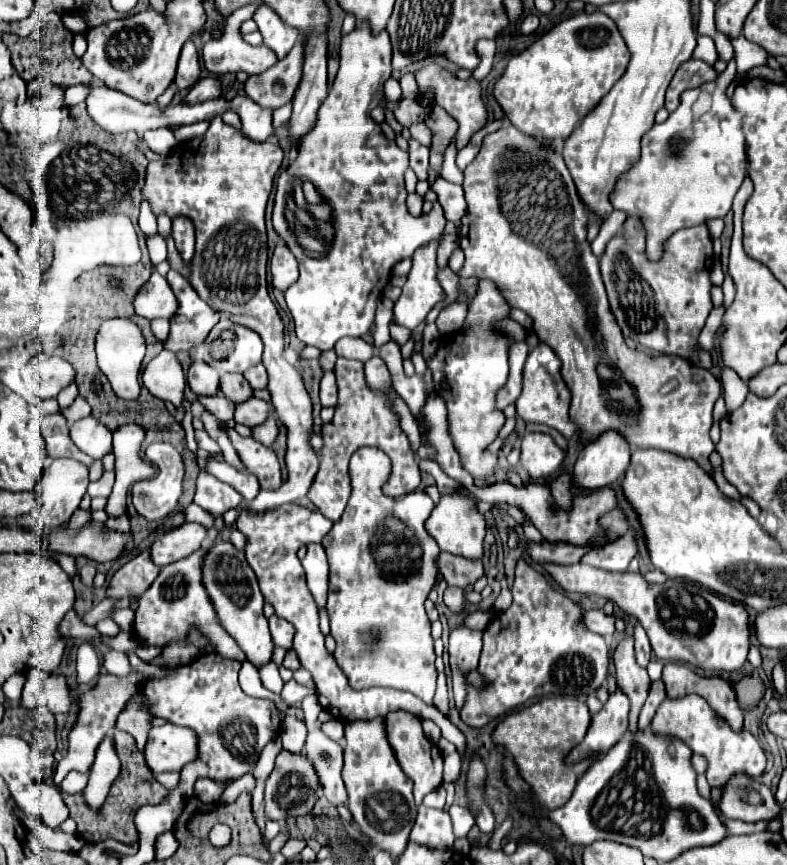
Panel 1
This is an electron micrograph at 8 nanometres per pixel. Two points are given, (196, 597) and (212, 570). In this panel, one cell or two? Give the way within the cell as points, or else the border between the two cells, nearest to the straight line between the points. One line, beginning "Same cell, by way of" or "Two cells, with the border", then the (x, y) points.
Two cells, with the border (207, 545), (206, 555), (203, 557), (201, 567), (202, 584), (205, 586), (217, 616)

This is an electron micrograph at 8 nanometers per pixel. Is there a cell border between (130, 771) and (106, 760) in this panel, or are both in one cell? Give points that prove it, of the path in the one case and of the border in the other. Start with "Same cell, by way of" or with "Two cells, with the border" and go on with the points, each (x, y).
Two cells, with the border (82, 792), (88, 806), (101, 808), (109, 794), (112, 782), (115, 782), (115, 779), (120, 775), (121, 760), (117, 755), (114, 739), (111, 734)

